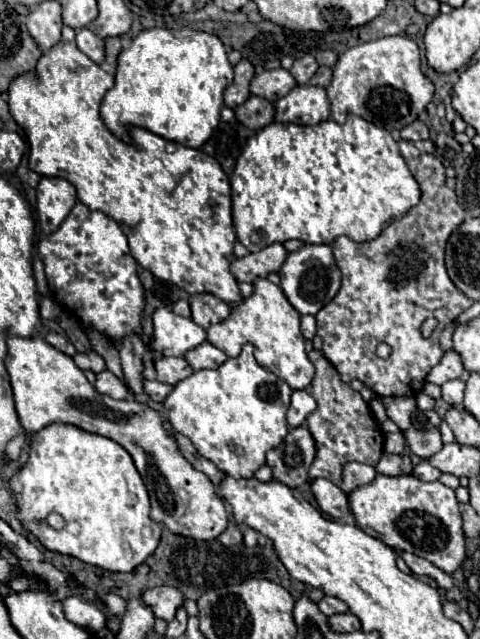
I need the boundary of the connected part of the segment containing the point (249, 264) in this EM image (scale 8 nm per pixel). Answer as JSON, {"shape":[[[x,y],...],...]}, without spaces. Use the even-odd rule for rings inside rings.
{"shape":[[[273,243],[257,253],[249,253],[247,257],[235,259],[231,263],[231,271],[237,281],[253,283],[259,277],[267,277],[269,273],[277,273],[279,267],[285,263],[287,251],[281,243]]]}

